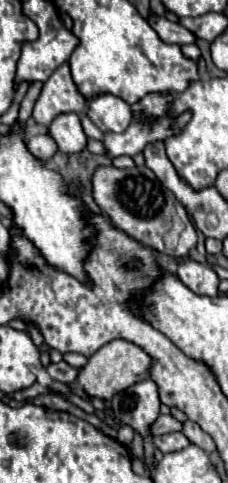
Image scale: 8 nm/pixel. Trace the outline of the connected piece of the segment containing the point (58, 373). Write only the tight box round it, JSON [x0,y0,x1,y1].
[46,361,78,383]

